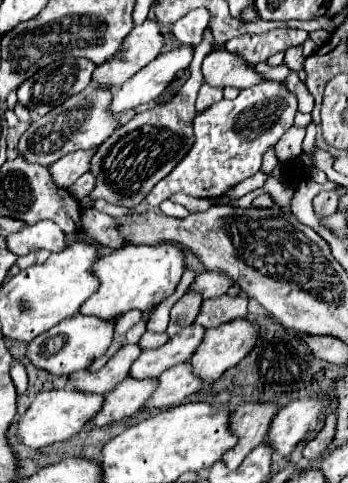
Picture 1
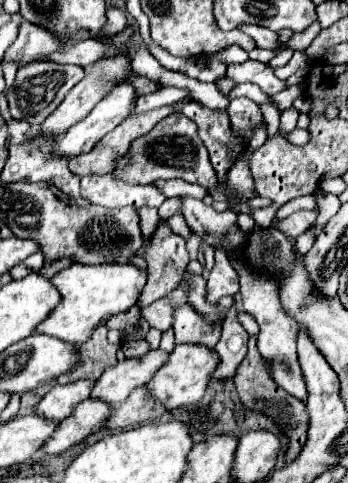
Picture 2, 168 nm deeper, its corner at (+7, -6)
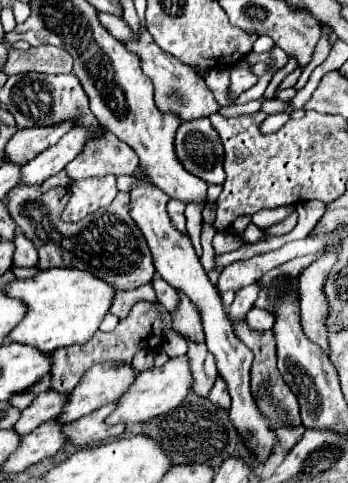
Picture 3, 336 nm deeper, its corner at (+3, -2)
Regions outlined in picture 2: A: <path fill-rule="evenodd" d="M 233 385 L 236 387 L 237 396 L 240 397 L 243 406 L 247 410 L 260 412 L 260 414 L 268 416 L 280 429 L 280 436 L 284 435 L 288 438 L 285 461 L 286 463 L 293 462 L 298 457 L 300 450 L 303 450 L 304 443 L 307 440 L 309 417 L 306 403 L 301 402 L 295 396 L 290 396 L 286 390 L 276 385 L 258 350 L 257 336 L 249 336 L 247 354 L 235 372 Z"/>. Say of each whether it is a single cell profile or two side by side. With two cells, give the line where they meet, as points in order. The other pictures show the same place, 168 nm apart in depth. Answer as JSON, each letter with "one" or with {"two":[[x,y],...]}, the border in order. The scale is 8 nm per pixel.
{"A":"one"}

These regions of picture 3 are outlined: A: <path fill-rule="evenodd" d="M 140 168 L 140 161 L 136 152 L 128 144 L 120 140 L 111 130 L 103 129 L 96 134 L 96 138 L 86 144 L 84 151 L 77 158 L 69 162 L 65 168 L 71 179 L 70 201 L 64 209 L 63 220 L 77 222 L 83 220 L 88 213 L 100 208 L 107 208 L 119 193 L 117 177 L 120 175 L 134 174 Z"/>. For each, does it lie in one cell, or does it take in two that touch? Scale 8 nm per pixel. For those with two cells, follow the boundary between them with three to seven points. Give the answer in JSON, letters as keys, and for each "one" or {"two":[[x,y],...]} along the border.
{"A":{"two":[[117,176],[107,173],[104,175],[91,175],[71,181]]}}

